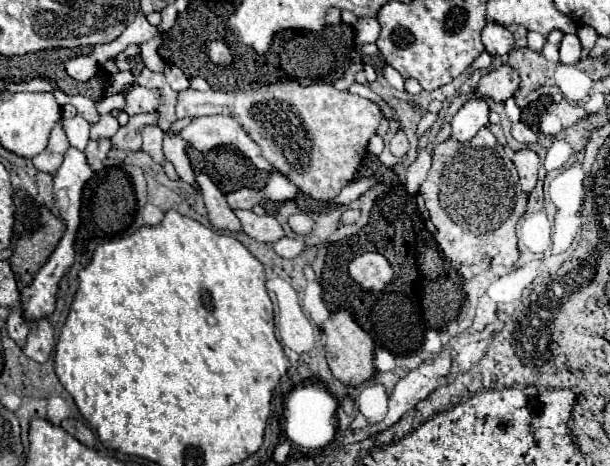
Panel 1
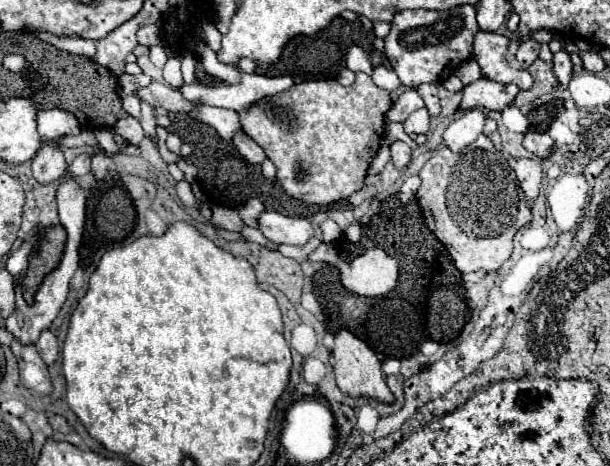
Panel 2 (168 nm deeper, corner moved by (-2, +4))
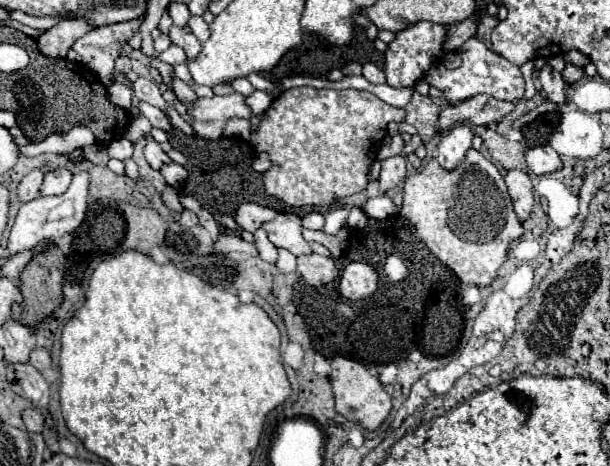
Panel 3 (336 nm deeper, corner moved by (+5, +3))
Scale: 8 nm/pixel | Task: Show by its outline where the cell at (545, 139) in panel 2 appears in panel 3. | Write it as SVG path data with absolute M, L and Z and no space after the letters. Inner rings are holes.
M538 145L534 149L528 149L526 163L534 175L546 175L546 173L554 173L562 169L562 161L550 145Z

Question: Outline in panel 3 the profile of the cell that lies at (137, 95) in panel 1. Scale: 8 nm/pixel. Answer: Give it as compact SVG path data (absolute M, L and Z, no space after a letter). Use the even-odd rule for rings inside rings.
M232 93L226 97L214 95L212 99L198 99L190 105L190 113L194 115L194 131L202 139L220 139L226 127L226 121L232 117L250 119L252 109L246 105L246 97L240 93Z

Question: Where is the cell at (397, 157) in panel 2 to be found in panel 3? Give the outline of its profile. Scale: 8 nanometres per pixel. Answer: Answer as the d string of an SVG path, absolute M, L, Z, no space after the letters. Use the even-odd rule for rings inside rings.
M400 155L382 161L382 171L378 179L380 191L386 195L388 191L396 189L404 181L404 177L406 177L406 161Z

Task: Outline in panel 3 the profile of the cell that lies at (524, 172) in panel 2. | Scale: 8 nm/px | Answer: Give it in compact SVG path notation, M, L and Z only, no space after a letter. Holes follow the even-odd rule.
M512 169L506 173L504 181L508 187L508 195L512 199L512 205L514 205L514 213L518 215L520 221L526 221L534 207L534 189L532 189L532 181L528 173Z

